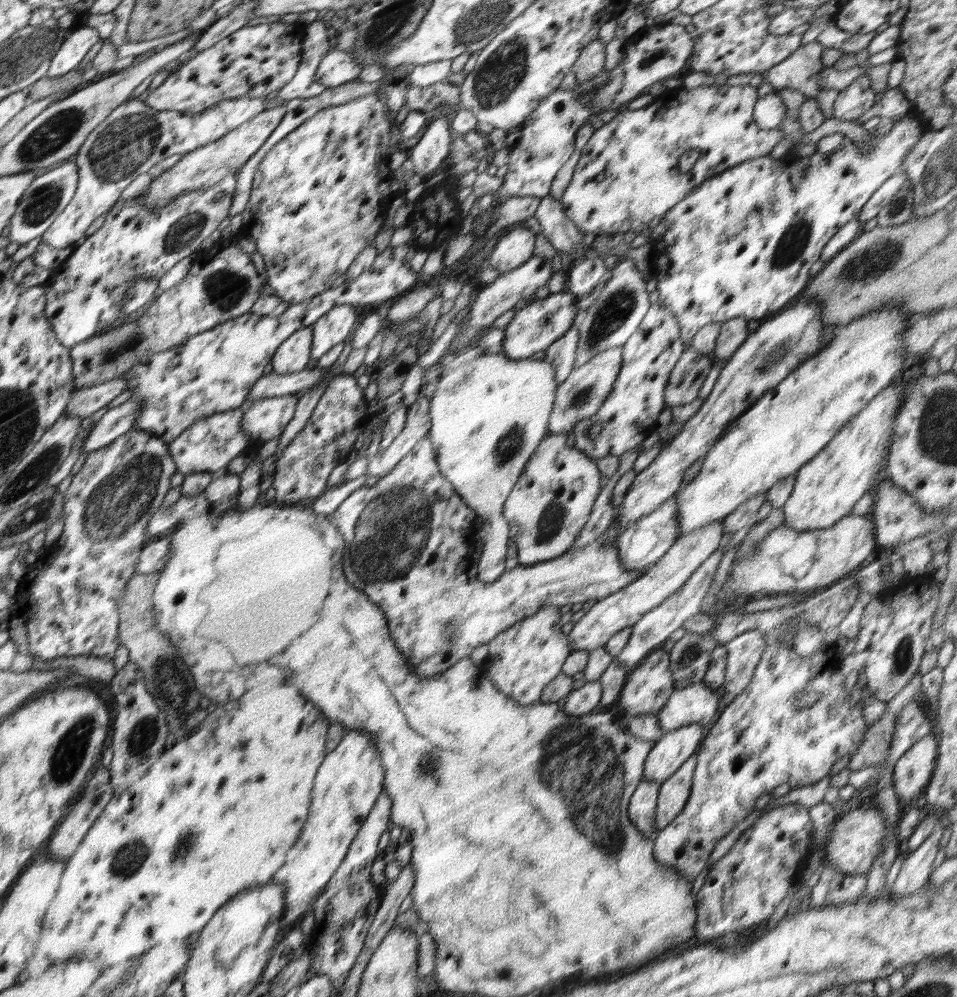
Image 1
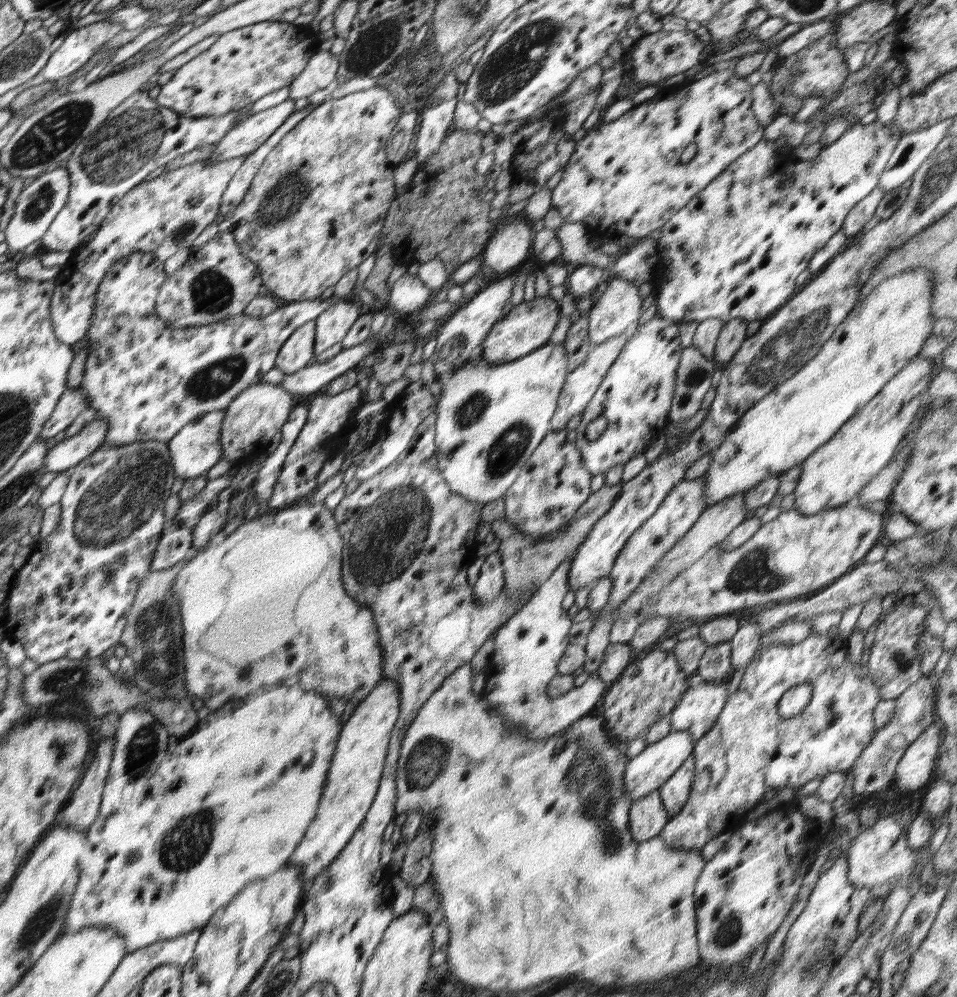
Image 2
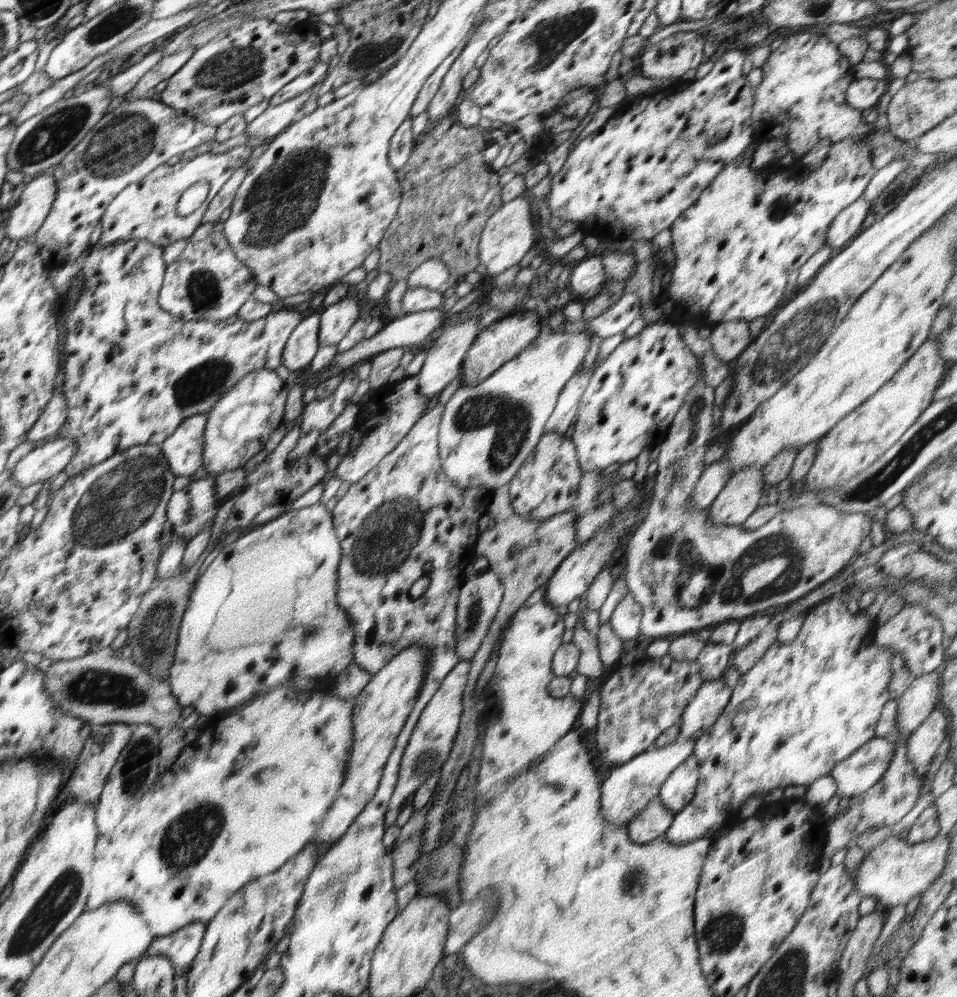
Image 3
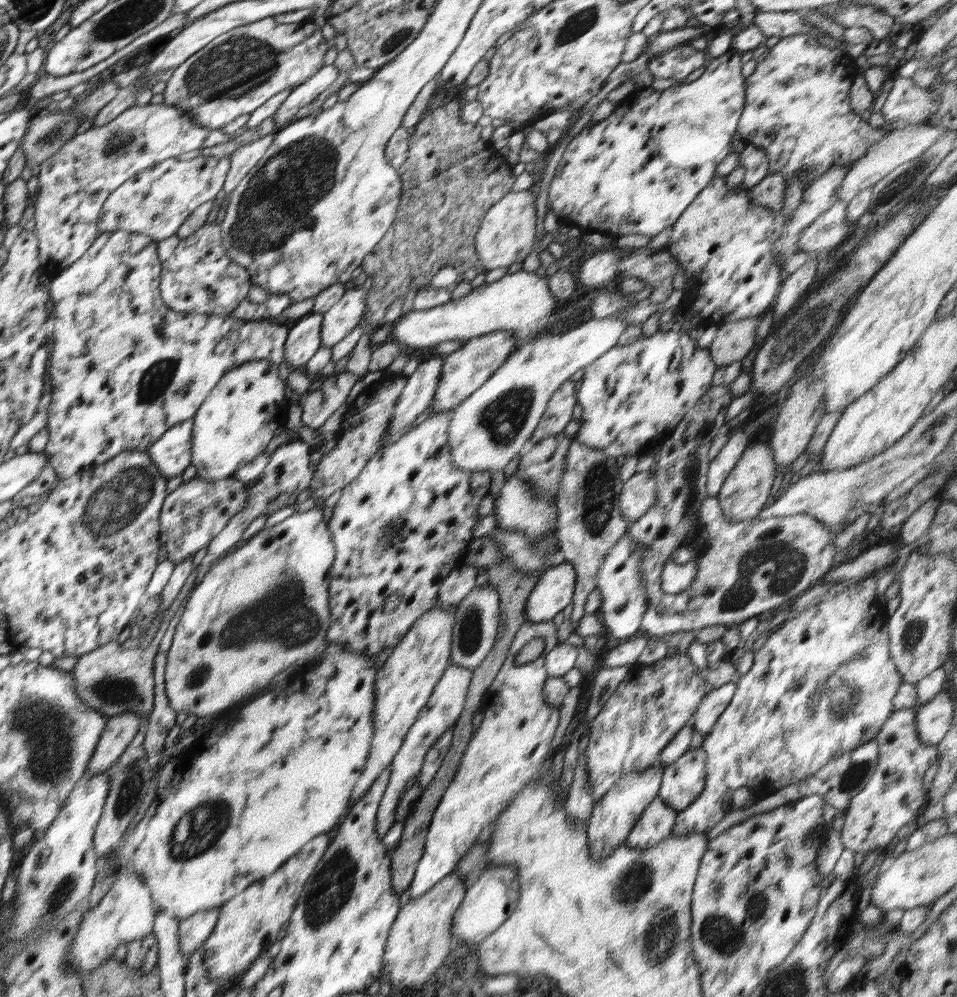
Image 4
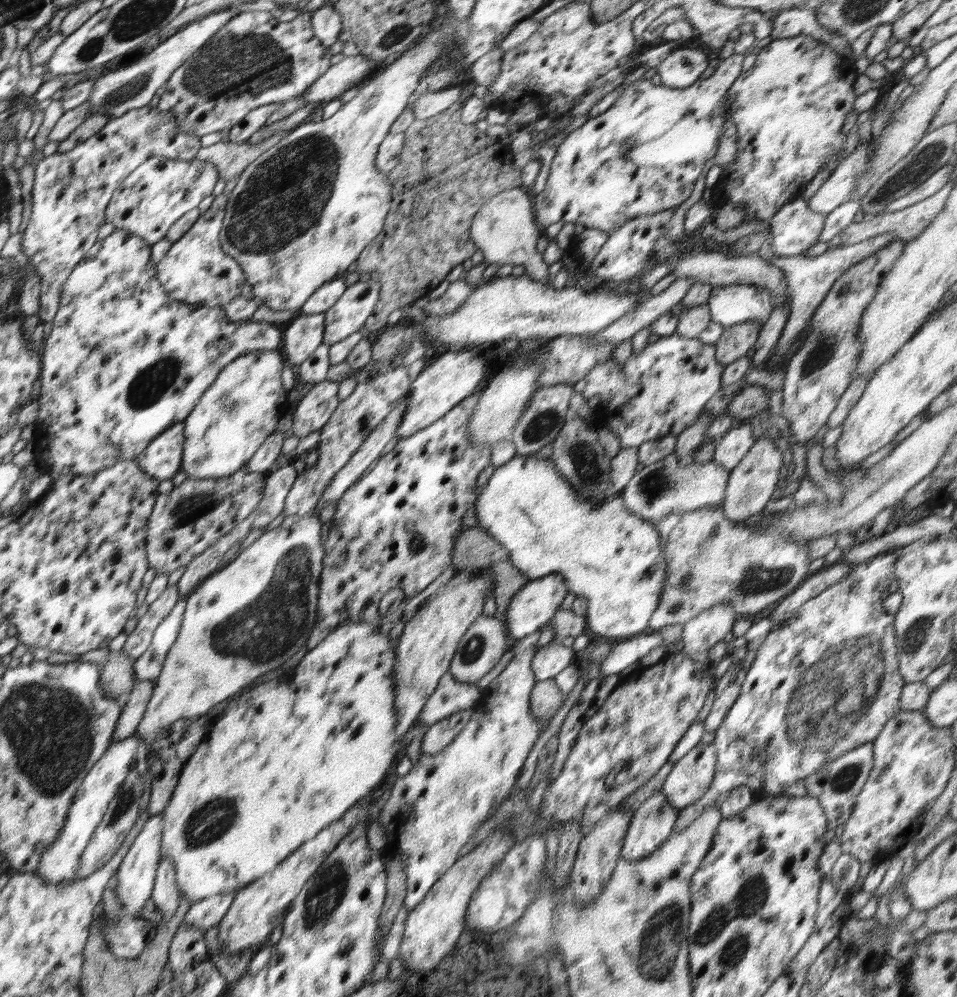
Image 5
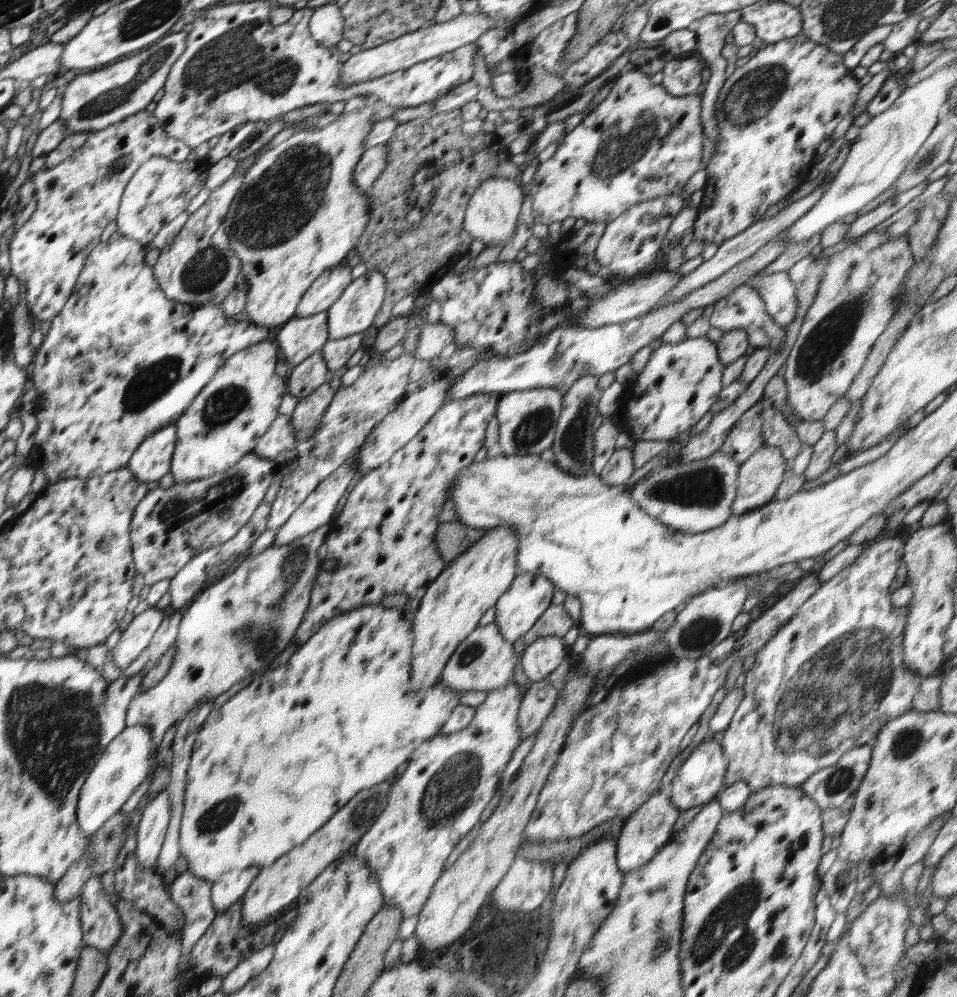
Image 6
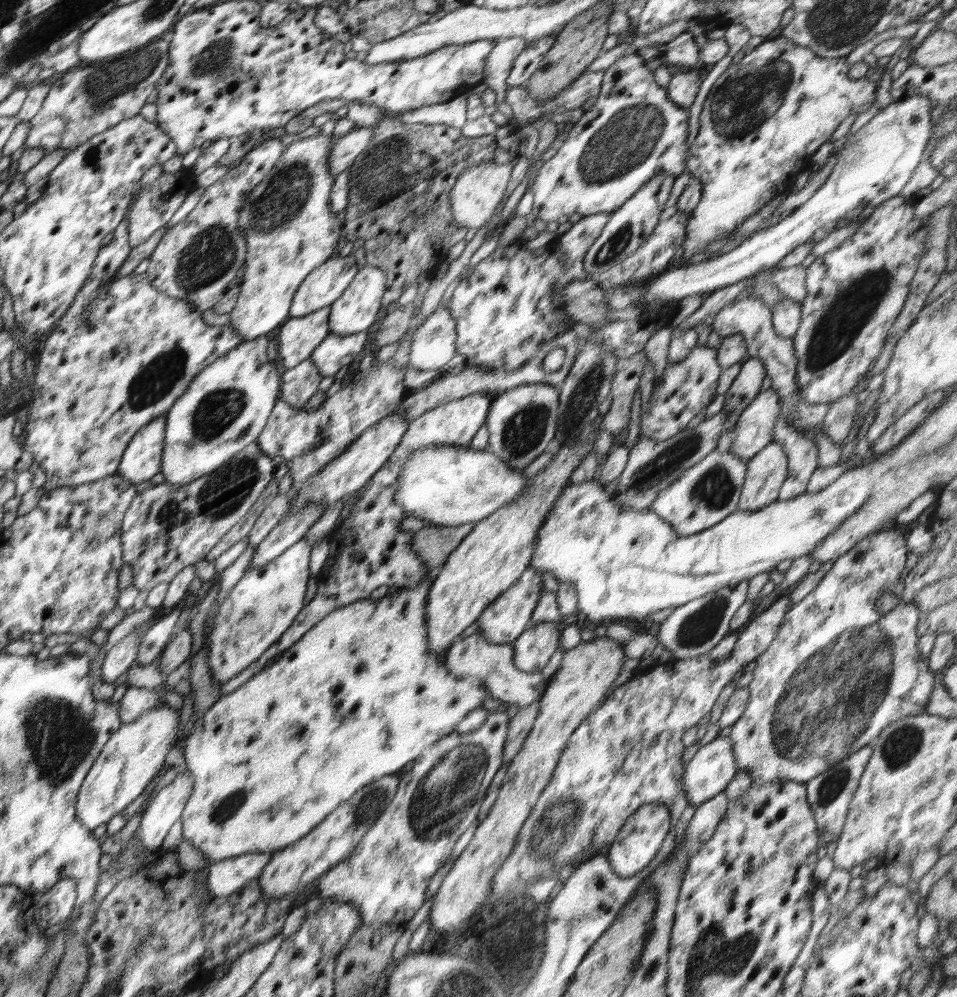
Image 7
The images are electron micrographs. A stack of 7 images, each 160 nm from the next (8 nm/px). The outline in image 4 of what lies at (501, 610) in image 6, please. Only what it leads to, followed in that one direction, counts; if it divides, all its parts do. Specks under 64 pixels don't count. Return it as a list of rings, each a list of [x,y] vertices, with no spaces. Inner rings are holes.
[[[565,561],[546,570],[528,596],[524,610],[525,622],[553,620],[572,602],[575,590],[576,570],[572,564]]]

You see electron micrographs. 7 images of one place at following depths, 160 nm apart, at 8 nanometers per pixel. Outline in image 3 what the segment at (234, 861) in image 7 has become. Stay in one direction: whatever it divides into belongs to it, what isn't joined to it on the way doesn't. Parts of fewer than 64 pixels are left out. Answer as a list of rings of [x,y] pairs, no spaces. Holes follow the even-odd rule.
[[[198,921],[179,928],[172,934],[155,938],[146,954],[151,957],[164,955],[173,966],[187,971],[198,954],[206,927],[207,923]]]

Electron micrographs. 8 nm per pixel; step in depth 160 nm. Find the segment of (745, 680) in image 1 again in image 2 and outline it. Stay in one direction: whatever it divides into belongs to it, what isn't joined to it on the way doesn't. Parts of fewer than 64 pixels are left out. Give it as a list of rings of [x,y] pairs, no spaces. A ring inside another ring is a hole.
[[[749,622],[740,626],[734,637],[729,641],[731,645],[732,672],[744,669],[753,662],[760,640],[764,635],[760,632],[758,623]]]

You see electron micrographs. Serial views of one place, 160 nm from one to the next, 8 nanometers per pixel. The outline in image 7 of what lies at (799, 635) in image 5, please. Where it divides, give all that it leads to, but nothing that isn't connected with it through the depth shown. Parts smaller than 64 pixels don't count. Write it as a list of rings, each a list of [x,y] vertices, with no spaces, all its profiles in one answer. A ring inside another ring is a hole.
[[[904,527],[893,530],[878,531],[866,536],[857,542],[846,554],[839,556],[834,562],[834,566],[820,580],[820,584],[814,587],[804,599],[792,606],[784,615],[784,622],[781,624],[779,632],[774,641],[756,659],[757,665],[753,670],[754,676],[749,684],[751,695],[745,713],[732,725],[732,732],[728,738],[732,741],[735,761],[738,770],[746,771],[751,780],[756,783],[769,783],[773,780],[796,781],[806,783],[809,779],[818,776],[821,772],[830,768],[831,765],[838,764],[838,761],[846,760],[853,752],[866,746],[890,724],[908,716],[924,713],[928,701],[932,696],[934,683],[938,673],[929,669],[928,659],[918,650],[917,624],[919,618],[924,614],[914,603],[900,602],[888,614],[881,616],[876,608],[877,600],[886,592],[893,590],[900,581],[900,576],[905,568],[906,558],[910,550],[907,548],[906,538],[903,534]]]

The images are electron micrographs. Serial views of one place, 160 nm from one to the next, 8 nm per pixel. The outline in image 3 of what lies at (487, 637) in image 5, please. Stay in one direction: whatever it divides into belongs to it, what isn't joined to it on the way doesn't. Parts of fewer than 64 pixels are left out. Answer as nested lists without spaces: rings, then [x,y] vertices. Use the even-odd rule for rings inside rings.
[[[490,570],[481,572],[480,574],[470,574],[467,581],[461,588],[458,608],[456,608],[455,624],[456,624],[456,647],[455,654],[459,659],[471,661],[475,652],[482,645],[488,628],[496,613],[498,613],[503,598],[503,587],[496,574]]]

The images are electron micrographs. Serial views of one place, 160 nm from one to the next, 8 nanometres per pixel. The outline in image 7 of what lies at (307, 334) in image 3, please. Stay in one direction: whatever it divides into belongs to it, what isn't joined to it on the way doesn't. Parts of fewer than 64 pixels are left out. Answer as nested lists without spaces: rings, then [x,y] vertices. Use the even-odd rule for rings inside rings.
[[[330,306],[319,308],[302,317],[292,318],[280,326],[277,350],[278,366],[282,371],[292,369],[310,358],[314,349],[328,336]]]

